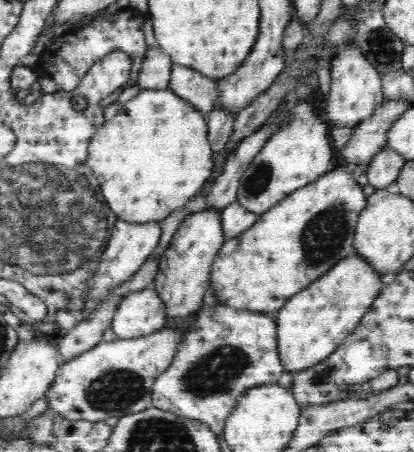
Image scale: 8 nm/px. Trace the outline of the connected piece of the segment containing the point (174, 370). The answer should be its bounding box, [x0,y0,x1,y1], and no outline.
[153,304,283,433]

